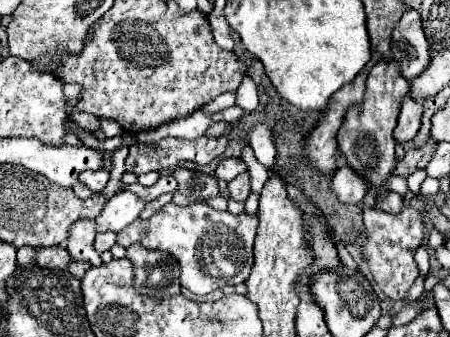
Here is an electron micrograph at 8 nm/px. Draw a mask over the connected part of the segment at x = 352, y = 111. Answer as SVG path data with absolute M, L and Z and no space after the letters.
M379 62L377 66L371 68L367 76L367 90L365 98L361 104L351 106L347 110L345 122L337 134L339 148L343 156L347 158L347 164L367 180L367 184L377 192L377 202L389 192L385 188L385 180L393 176L397 158L395 158L395 138L393 130L397 126L397 114L399 114L399 104L401 98L409 92L409 82L403 80L399 74L399 64L397 62Z

